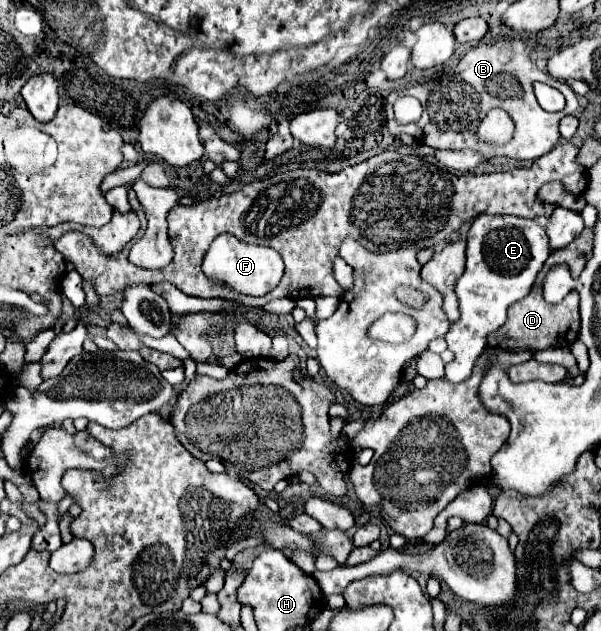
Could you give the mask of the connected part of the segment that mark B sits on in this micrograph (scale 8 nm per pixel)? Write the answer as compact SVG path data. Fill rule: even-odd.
M499 39L491 45L477 45L467 51L467 55L453 67L451 71L443 73L439 79L435 79L435 89L429 95L421 97L423 115L415 123L397 125L393 117L393 103L397 101L399 93L389 93L387 97L387 125L391 133L407 133L415 137L417 141L423 141L429 147L435 149L447 149L447 151L459 151L459 149L475 149L483 153L485 157L493 157L485 153L485 145L475 137L477 123L483 121L485 113L493 107L501 107L507 111L507 115L515 123L513 139L507 145L491 145L497 147L497 157L511 157L511 159L539 159L541 155L549 153L557 141L559 141L559 121L565 115L573 115L577 111L577 97L573 89L567 83L561 83L559 79L551 77L543 71L533 71L533 61L529 59L529 49L519 39ZM541 81L557 91L561 91L567 99L565 109L557 113L545 111L533 93L533 83Z

